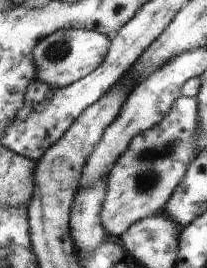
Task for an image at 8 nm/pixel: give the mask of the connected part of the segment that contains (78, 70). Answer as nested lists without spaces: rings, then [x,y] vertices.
[[[82,28],[55,31],[50,38],[42,39],[33,52],[37,79],[53,88],[65,88],[80,78],[98,70],[110,52],[111,39],[101,32]]]

